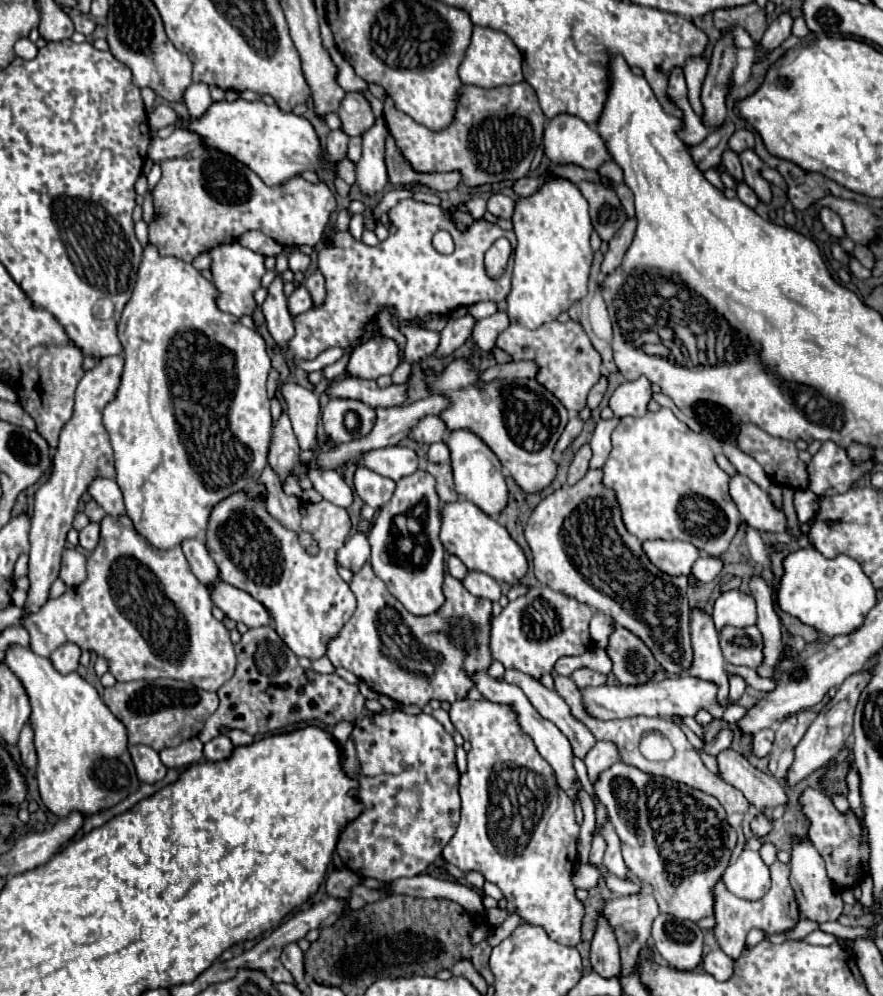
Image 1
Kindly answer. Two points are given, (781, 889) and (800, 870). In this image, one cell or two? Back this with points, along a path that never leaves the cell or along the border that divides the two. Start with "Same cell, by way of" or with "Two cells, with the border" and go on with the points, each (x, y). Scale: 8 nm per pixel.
Two cells, with the border (790, 866), (790, 882), (793, 886), (794, 894), (798, 903), (800, 918)

